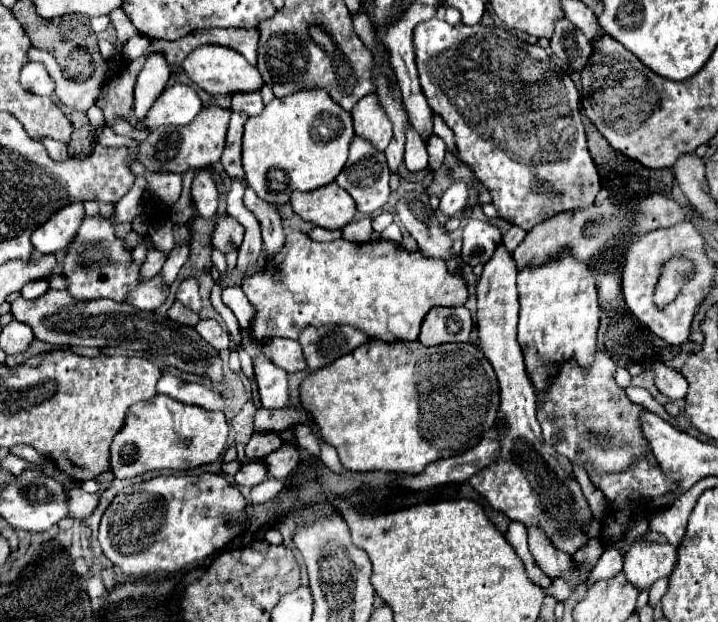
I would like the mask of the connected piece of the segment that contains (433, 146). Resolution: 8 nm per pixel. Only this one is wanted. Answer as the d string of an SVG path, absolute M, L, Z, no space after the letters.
M433 135L427 143L427 153L429 153L429 167L433 167L435 171L443 165L443 157L445 157L445 143L441 137Z

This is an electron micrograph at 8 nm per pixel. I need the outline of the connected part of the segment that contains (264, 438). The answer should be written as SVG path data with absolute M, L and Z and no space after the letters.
M265 433L265 435L253 435L251 441L245 447L245 453L249 459L263 459L269 453L277 451L277 447L281 447L281 439L277 433Z

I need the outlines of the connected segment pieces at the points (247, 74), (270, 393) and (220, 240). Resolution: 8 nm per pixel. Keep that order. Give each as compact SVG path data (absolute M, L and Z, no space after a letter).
M203 45L195 49L185 61L183 61L183 71L187 77L197 83L201 89L205 89L211 95L233 95L233 93L253 93L261 91L265 85L261 79L261 73L257 71L255 65L251 65L243 55L237 51L231 51L229 47L219 47L219 45Z
M259 353L257 357L253 357L253 369L255 369L255 379L259 385L259 395L261 395L263 407L289 409L293 405L293 399L289 397L287 371L277 367L273 361L269 361L269 357L265 357L265 353Z
M221 217L215 223L215 229L211 233L211 247L229 253L229 251L237 251L241 245L241 237L243 237L245 229L241 227L241 223L233 217Z

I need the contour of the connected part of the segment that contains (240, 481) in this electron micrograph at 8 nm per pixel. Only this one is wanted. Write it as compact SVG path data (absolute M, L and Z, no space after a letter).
M263 461L245 463L245 465L235 473L237 485L245 485L245 487L253 487L253 485L265 481L267 477L269 477L269 475L267 475L267 469L265 469Z

